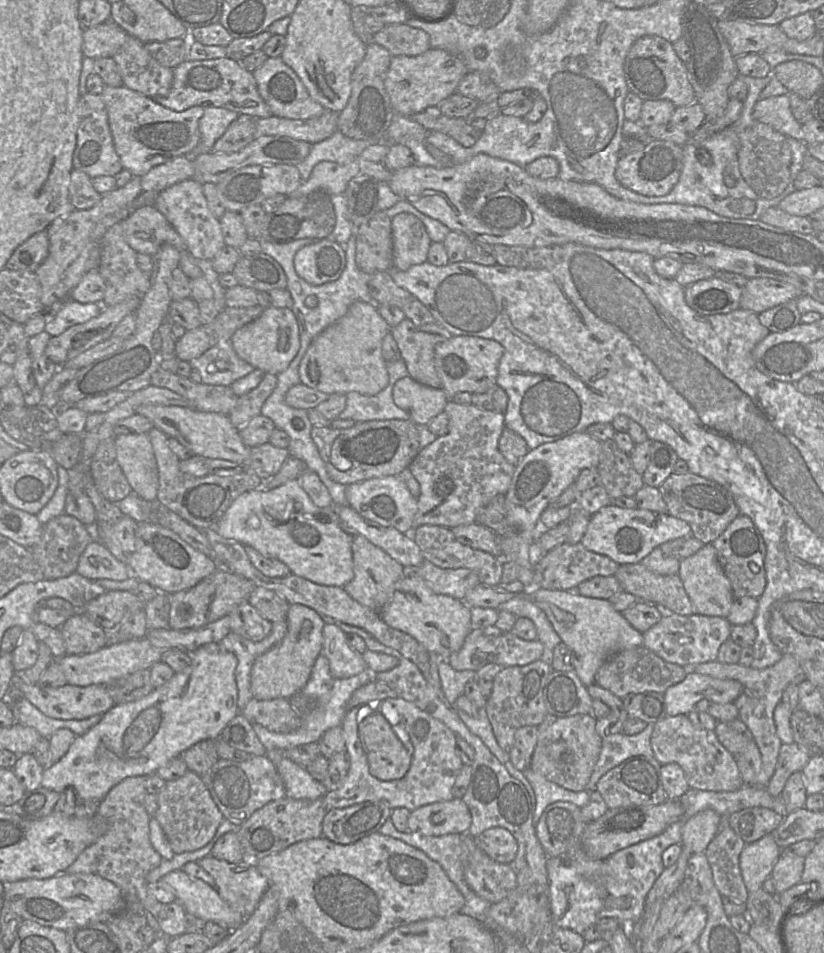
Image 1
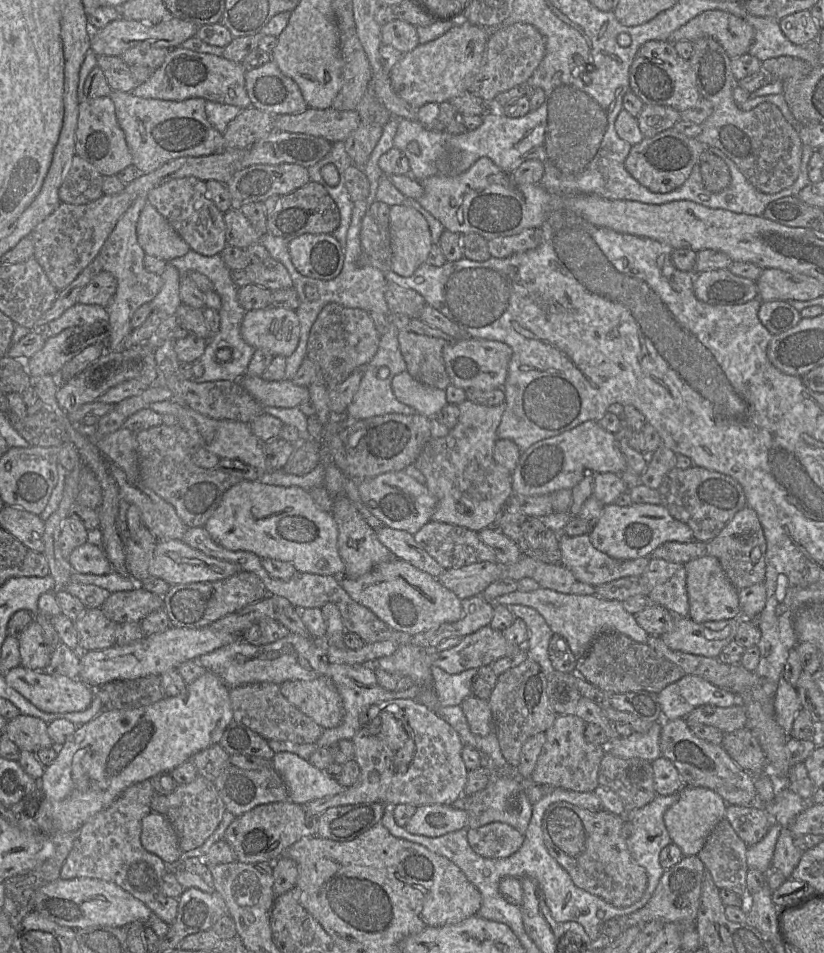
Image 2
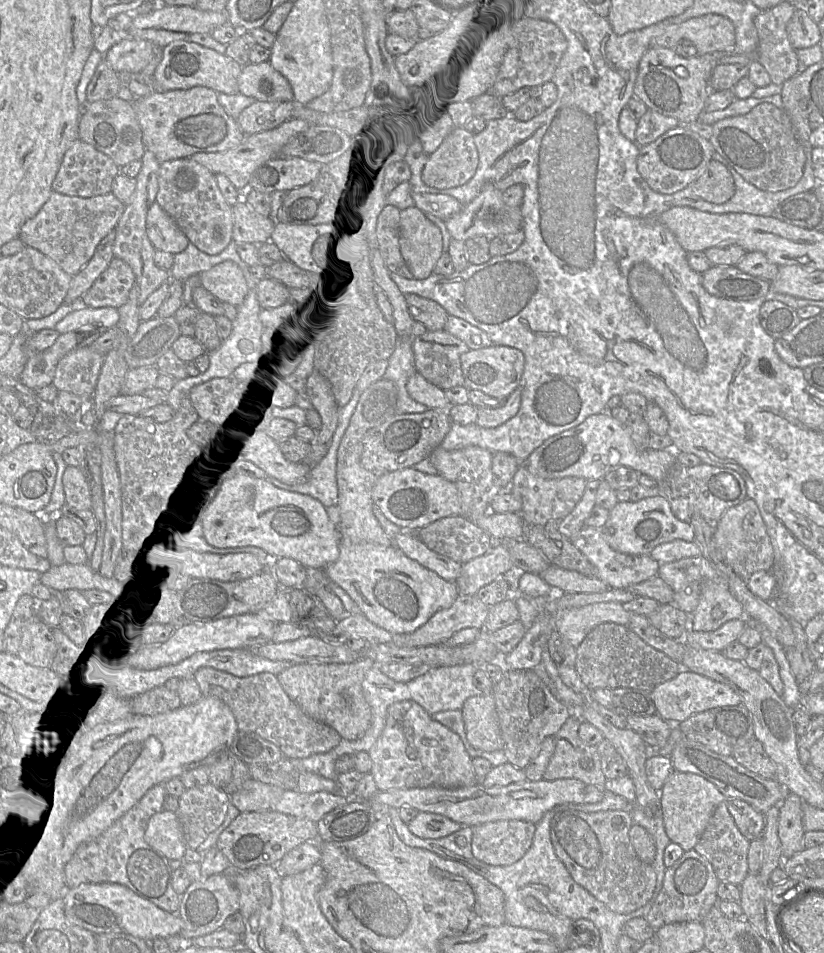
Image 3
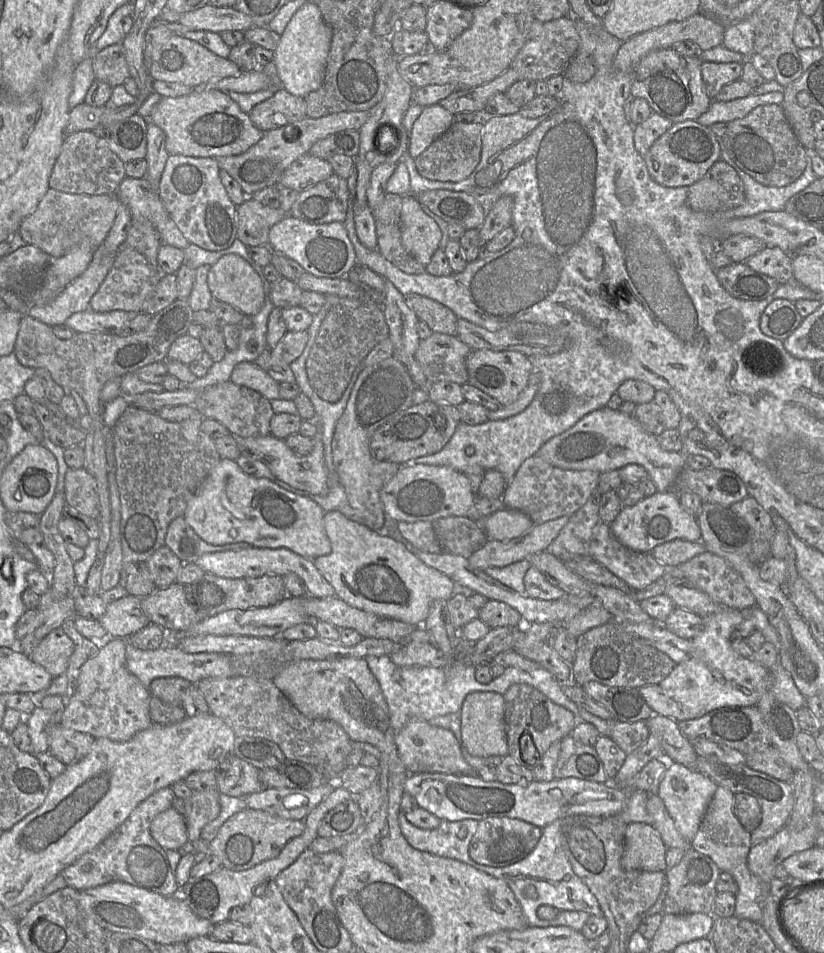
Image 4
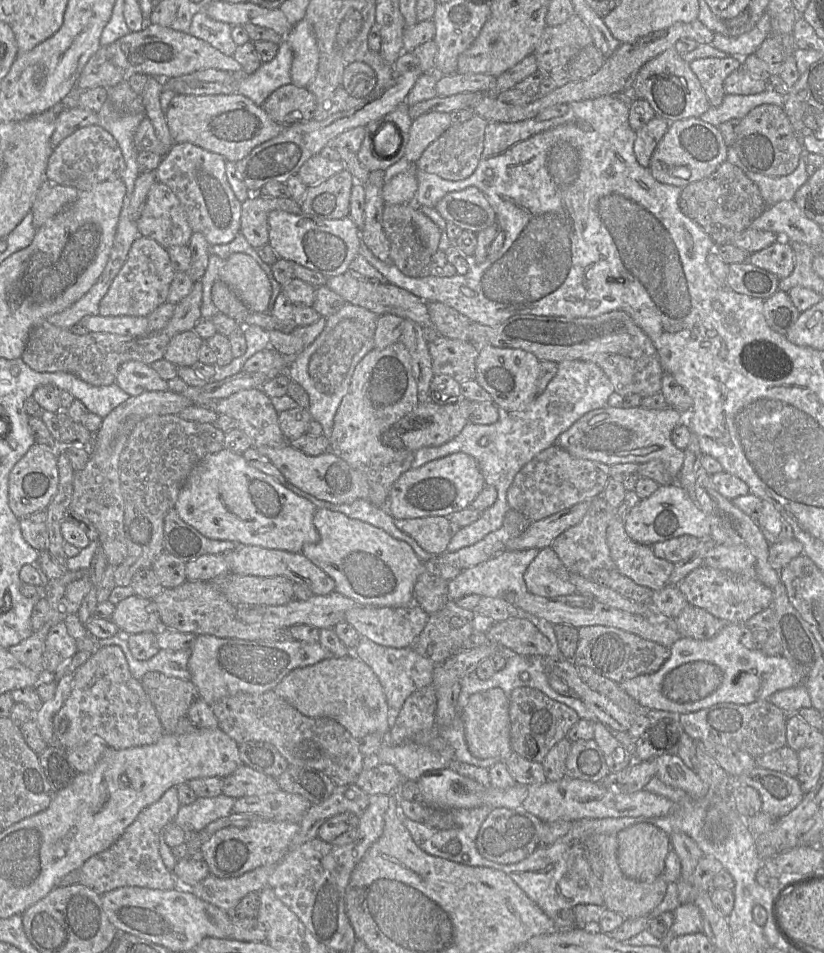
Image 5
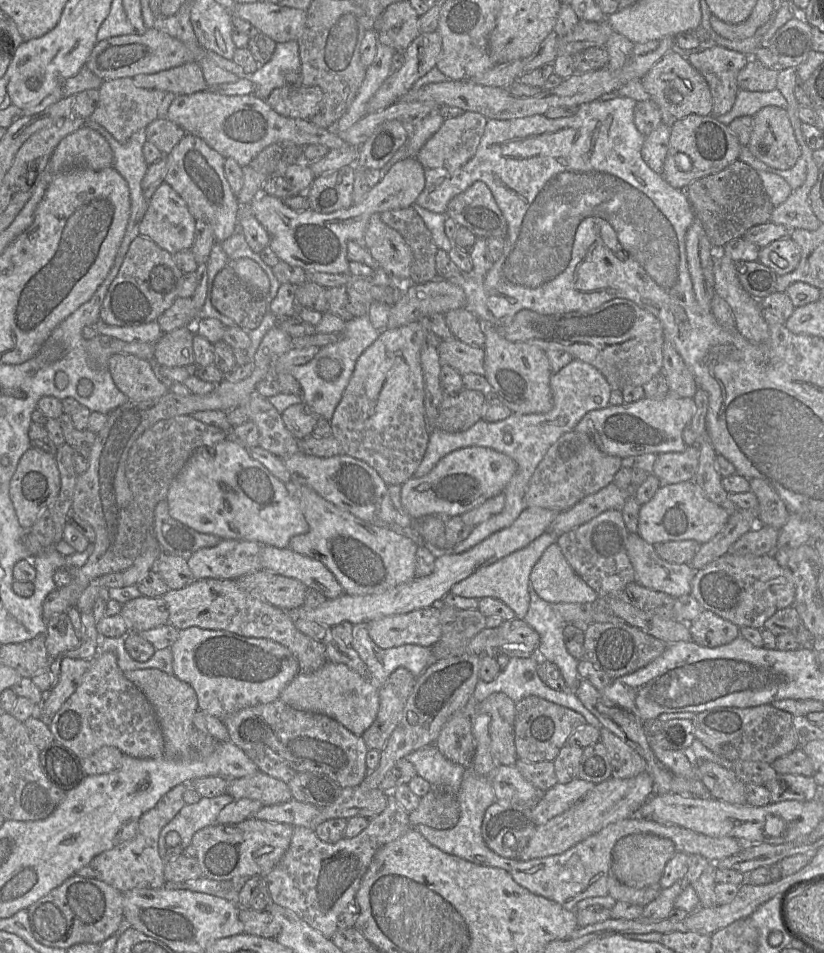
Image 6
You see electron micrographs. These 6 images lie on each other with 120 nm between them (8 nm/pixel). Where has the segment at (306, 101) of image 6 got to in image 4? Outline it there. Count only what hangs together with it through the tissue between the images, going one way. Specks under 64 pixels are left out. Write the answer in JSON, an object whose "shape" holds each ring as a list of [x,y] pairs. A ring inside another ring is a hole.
{"shape":[[[280,86],[272,97],[255,105],[248,116],[256,128],[265,132],[306,118],[306,102]]]}

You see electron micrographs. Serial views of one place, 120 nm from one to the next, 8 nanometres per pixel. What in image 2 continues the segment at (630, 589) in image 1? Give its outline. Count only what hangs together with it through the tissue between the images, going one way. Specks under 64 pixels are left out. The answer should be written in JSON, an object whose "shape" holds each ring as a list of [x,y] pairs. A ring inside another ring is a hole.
{"shape":[[[652,557],[641,577],[651,586],[647,596],[651,604],[668,609],[675,617],[689,615],[686,570],[683,563]]]}

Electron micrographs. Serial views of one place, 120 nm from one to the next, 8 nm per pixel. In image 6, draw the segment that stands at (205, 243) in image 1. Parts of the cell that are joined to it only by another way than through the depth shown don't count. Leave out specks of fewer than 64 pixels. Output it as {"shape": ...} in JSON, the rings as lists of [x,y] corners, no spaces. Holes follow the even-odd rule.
{"shape":[[[186,134],[166,155],[166,159],[167,172],[164,181],[185,201],[194,219],[206,220],[210,224],[216,242],[221,243],[233,236],[242,206],[225,177],[225,158],[201,138]]]}

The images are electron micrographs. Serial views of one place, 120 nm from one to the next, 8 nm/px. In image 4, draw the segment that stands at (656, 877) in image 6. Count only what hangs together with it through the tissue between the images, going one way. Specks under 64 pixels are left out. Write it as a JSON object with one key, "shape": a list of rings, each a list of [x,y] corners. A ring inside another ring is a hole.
{"shape":[[[629,823],[625,832],[621,866],[625,870],[666,872],[667,849],[660,833],[653,825]]]}

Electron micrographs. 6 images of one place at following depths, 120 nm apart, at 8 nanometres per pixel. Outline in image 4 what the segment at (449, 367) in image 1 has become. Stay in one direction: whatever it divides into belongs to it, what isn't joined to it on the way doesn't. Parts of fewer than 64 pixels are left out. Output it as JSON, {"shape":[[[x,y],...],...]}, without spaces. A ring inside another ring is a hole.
{"shape":[[[472,350],[466,360],[468,383],[498,400],[502,406],[513,403],[526,388],[533,372],[530,359],[518,351]]]}

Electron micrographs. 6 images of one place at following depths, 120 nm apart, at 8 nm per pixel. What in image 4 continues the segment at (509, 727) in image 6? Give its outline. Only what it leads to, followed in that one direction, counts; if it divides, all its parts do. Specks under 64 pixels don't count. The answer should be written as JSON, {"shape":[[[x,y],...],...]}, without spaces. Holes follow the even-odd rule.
{"shape":[[[492,691],[471,692],[465,697],[459,713],[462,741],[469,754],[478,757],[504,757],[508,754],[503,694]]]}

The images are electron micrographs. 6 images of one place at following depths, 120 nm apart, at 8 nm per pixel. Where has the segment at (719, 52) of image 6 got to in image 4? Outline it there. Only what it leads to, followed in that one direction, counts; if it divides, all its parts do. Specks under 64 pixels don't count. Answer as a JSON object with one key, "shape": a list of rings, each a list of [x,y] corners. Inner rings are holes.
{"shape":[[[703,62],[701,65],[701,74],[709,98],[714,100],[723,86],[739,80],[742,68],[742,64],[735,62]]]}

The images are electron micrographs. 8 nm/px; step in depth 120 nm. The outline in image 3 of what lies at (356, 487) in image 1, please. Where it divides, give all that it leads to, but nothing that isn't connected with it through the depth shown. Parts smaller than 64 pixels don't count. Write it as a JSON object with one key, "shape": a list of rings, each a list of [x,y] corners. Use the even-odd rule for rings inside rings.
{"shape":[[[413,467],[380,474],[372,489],[372,500],[374,506],[403,531],[417,532],[443,517],[461,515],[456,485],[439,474],[425,474]]]}

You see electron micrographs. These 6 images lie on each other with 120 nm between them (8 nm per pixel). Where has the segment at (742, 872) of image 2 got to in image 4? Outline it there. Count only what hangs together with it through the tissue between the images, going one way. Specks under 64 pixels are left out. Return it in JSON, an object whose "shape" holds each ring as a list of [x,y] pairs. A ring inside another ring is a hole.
{"shape":[[[718,785],[699,829],[691,841],[691,848],[710,857],[721,872],[731,872],[736,866],[747,862],[752,846],[751,832],[746,830],[734,812],[734,793],[723,785]]]}

